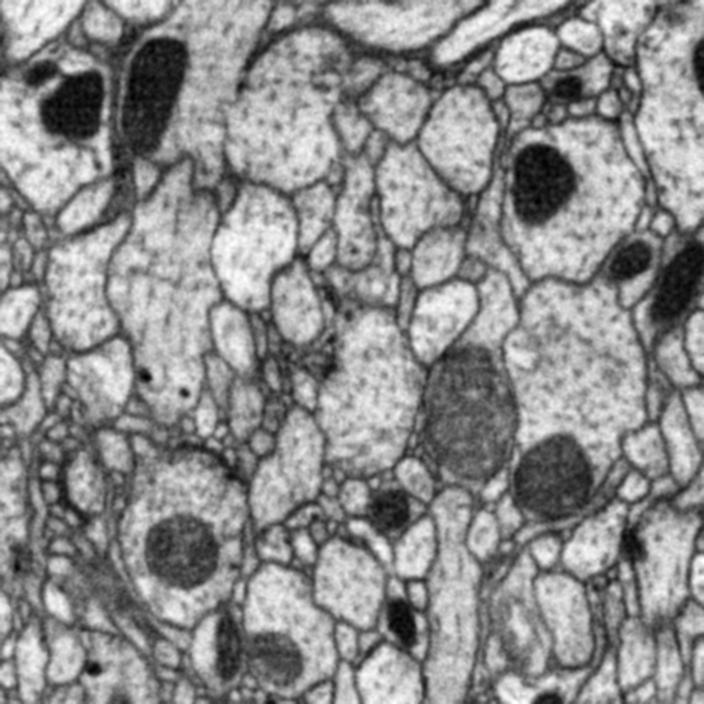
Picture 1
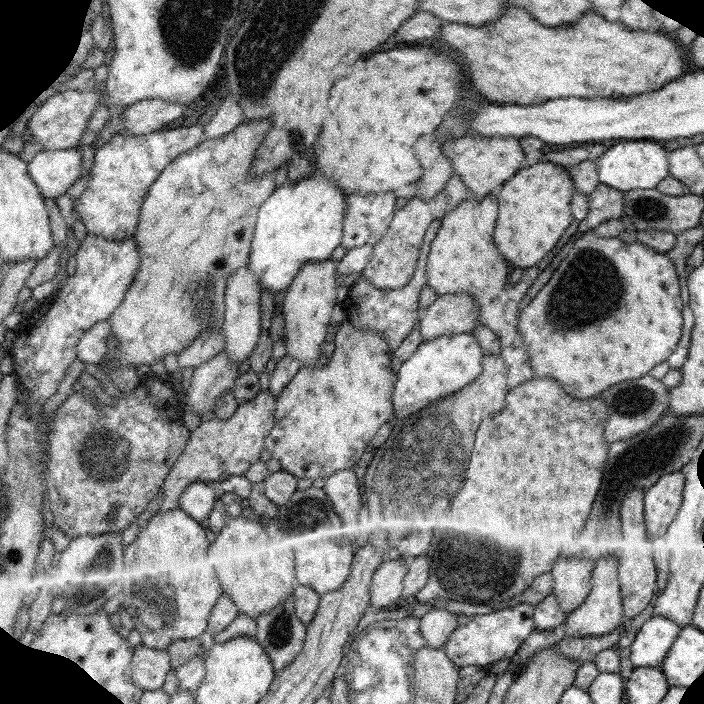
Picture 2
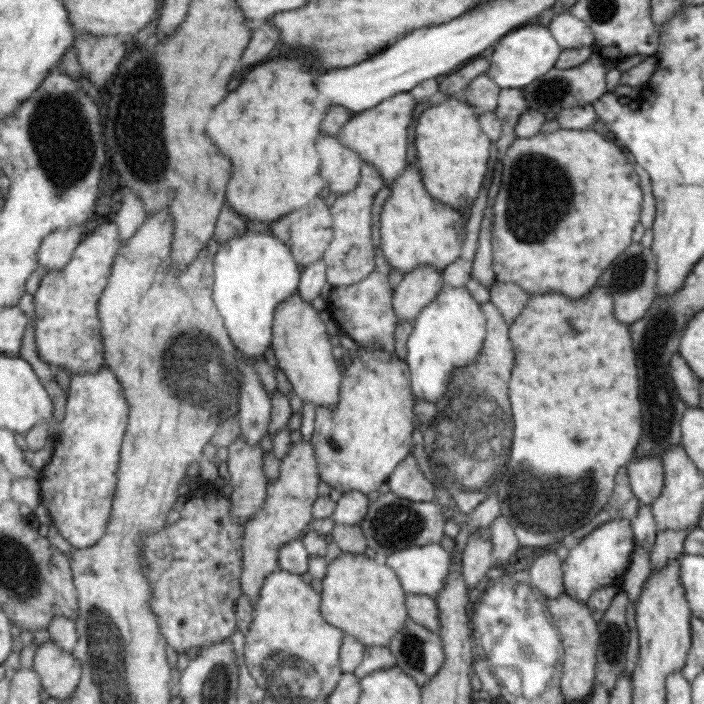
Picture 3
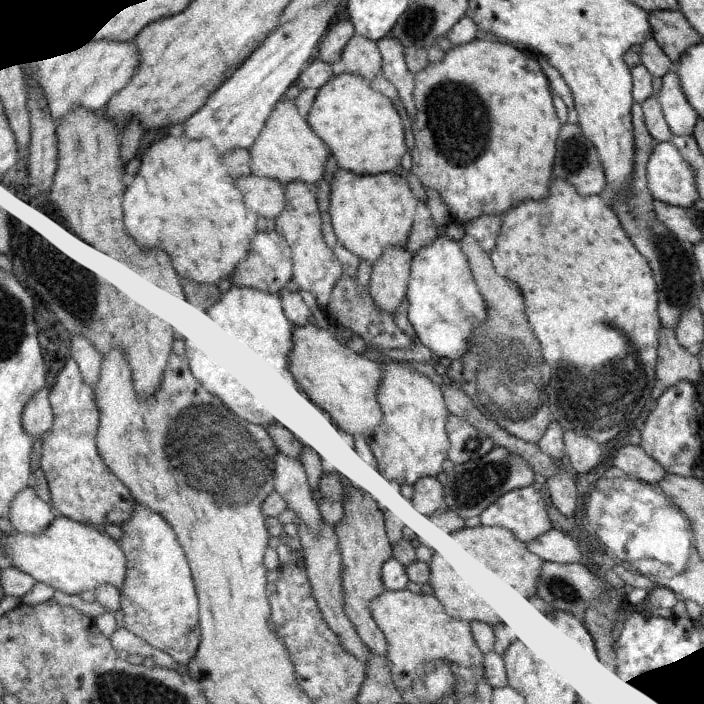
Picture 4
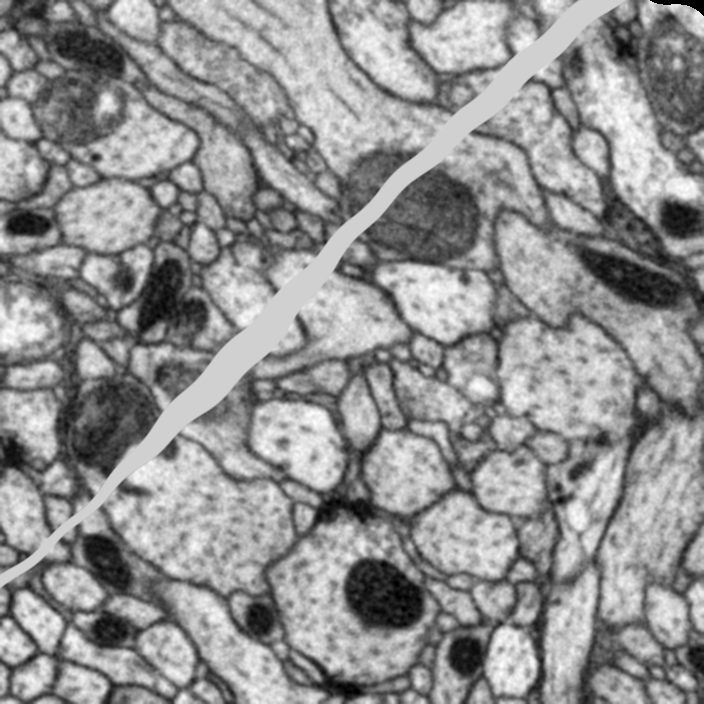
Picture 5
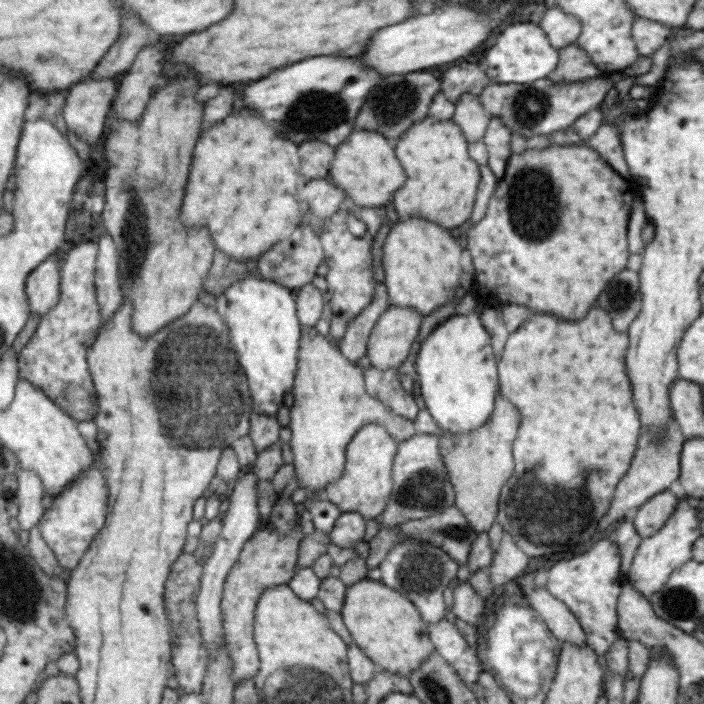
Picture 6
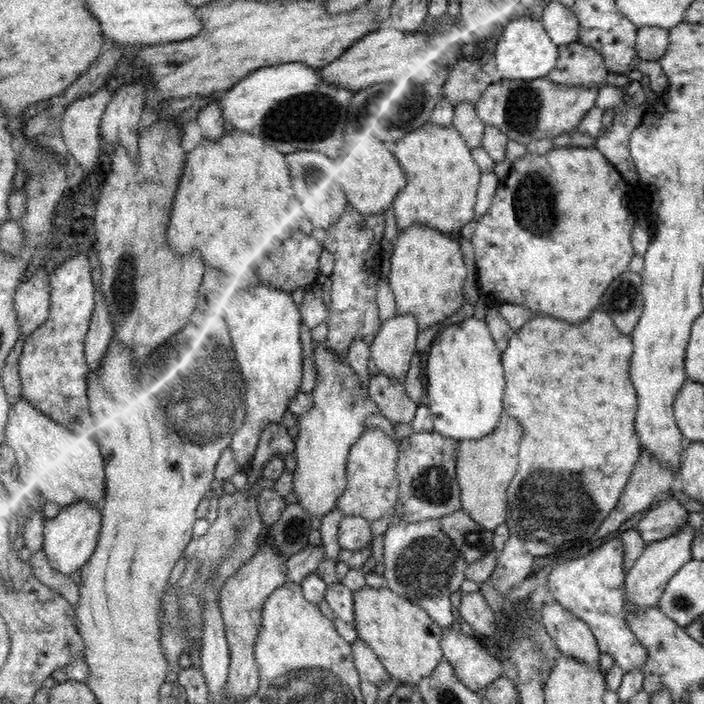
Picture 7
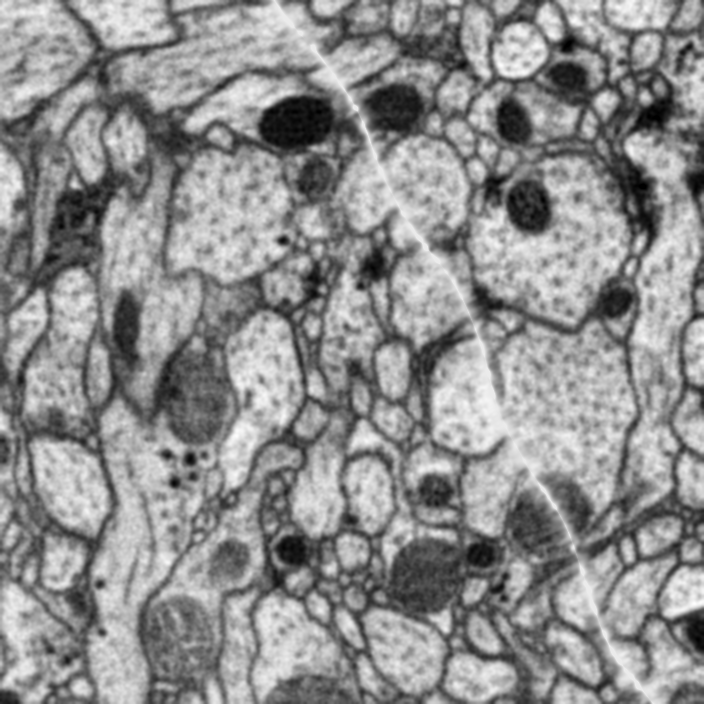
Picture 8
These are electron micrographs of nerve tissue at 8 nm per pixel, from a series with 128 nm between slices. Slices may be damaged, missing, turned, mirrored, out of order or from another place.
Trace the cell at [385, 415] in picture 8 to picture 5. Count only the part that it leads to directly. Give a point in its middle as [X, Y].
[331, 377]

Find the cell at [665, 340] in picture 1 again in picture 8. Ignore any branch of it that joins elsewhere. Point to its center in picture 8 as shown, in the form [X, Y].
[690, 421]

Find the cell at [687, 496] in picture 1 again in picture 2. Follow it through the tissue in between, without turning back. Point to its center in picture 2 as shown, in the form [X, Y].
[581, 649]

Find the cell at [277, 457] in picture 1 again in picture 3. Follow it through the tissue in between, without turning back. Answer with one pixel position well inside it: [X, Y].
[288, 506]

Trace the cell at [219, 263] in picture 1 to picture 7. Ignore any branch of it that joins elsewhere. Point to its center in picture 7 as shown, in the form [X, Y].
[265, 327]

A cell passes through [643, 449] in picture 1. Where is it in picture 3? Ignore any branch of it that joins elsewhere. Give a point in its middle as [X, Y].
[646, 475]

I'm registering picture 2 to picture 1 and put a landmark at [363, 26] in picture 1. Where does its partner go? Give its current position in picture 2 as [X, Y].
[502, 66]

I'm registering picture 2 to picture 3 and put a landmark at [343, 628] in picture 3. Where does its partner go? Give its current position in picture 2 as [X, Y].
[226, 595]

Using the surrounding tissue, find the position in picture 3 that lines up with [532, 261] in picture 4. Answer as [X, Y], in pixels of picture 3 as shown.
[539, 358]

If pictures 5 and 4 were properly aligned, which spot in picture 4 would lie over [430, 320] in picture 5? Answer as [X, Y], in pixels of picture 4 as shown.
[279, 336]

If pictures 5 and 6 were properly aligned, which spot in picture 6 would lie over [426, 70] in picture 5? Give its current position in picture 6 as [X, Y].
[79, 435]

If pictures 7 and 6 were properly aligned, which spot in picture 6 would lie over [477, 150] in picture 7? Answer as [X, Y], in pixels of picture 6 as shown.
[473, 154]

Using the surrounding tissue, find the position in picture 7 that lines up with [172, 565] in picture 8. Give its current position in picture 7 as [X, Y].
[174, 557]

